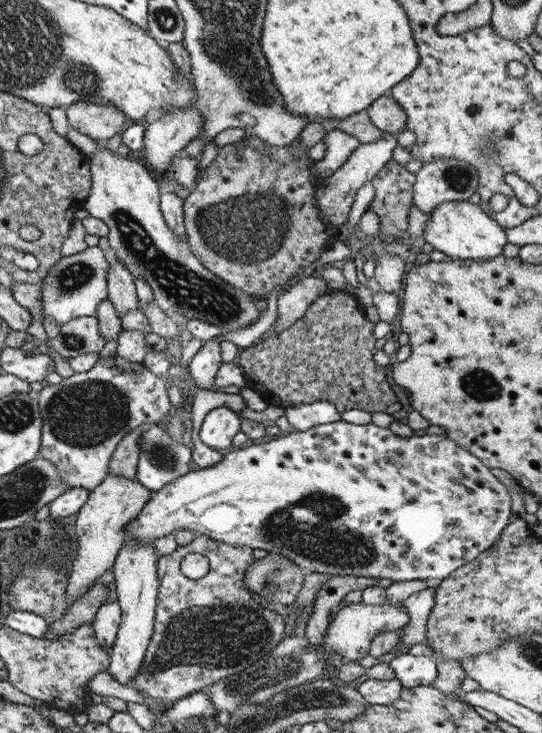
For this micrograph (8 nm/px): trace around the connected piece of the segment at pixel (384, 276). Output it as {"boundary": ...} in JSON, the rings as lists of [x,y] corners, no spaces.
{"boundary":[[[375,250],[376,266],[374,278],[380,284],[380,288],[384,292],[396,292],[400,287],[404,286],[406,264],[402,258],[386,254],[384,258],[380,255],[379,250]]]}

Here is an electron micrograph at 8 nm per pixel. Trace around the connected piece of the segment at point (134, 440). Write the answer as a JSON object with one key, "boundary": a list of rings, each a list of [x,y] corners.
{"boundary":[[[144,424],[134,428],[118,443],[116,450],[110,457],[110,467],[108,467],[108,474],[112,476],[126,476],[130,480],[134,480],[138,464],[138,453],[140,453],[140,446],[138,446],[138,439],[142,435],[142,431],[148,425]]]}

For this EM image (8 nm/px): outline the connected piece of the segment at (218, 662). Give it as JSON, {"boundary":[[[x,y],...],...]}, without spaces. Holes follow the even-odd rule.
{"boundary":[[[196,534],[192,542],[180,545],[177,550],[159,558],[159,594],[156,603],[155,624],[148,643],[142,667],[134,675],[130,686],[137,690],[143,705],[150,710],[161,710],[162,705],[176,703],[190,694],[202,691],[215,682],[184,682],[184,680],[220,680],[242,672],[264,658],[282,640],[286,628],[283,610],[272,612],[252,598],[252,591],[244,582],[247,567],[254,562],[250,546],[232,546],[220,543],[206,535]],[[190,553],[202,554],[210,561],[210,571],[204,578],[190,580],[181,572],[183,557]]]}

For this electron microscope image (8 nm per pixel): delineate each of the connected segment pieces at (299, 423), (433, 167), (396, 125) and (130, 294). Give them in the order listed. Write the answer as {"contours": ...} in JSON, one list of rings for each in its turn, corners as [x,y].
{"contours":[[[[322,401],[284,407],[284,416],[293,428],[302,432],[310,427],[314,428],[342,419],[341,412],[335,407],[335,404]]],[[[442,159],[432,160],[422,165],[415,174],[413,186],[413,204],[426,215],[432,215],[440,204],[453,201],[464,201],[470,198],[478,190],[480,185],[481,173],[476,166],[464,160]]],[[[389,95],[374,100],[365,112],[372,124],[384,133],[398,134],[406,128],[404,110]]],[[[118,257],[108,267],[108,299],[114,303],[118,317],[123,318],[129,310],[136,309],[139,298],[135,286],[135,276]]]]}

